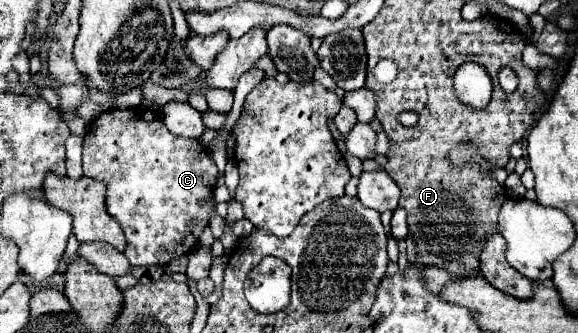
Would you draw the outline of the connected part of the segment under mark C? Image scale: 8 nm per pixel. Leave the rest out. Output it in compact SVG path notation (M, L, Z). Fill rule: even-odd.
M138 106L100 114L84 138L82 166L90 178L108 184L106 210L124 230L130 264L168 264L198 244L210 218L202 202L212 198L218 170L200 140L172 134L156 110Z

